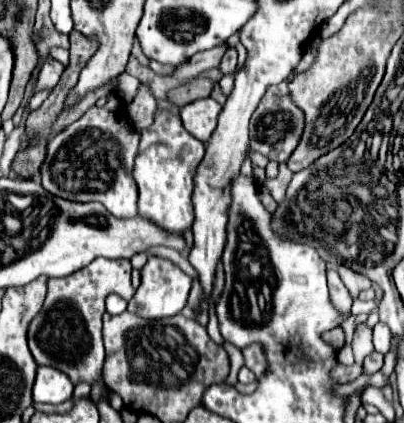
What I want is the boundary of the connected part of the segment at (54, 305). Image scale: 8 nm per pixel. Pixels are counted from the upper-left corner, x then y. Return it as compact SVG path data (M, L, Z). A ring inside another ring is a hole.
M97 258L67 278L51 278L43 312L31 320L27 330L27 344L35 362L39 366L59 368L69 376L73 384L89 382L93 386L97 382L103 382L101 372L105 348L101 338L101 316L105 314L105 296L111 292L119 294L127 302L133 298L135 288L131 286L129 260Z

